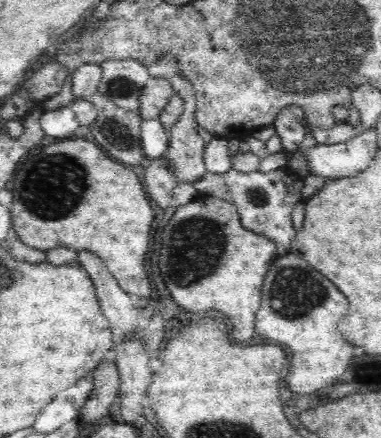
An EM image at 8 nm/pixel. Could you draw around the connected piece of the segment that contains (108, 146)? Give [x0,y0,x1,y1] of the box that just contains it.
[89,92,147,166]

